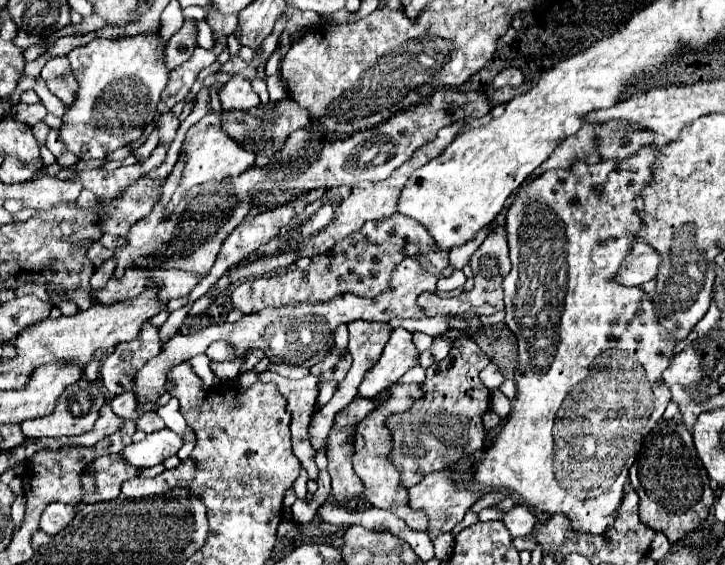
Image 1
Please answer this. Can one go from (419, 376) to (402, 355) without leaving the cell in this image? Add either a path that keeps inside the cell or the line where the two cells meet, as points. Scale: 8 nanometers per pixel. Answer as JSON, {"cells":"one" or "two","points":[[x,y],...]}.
{"cells":"two","points":[[397,384],[397,381],[406,372],[408,372],[411,368],[419,364]]}

